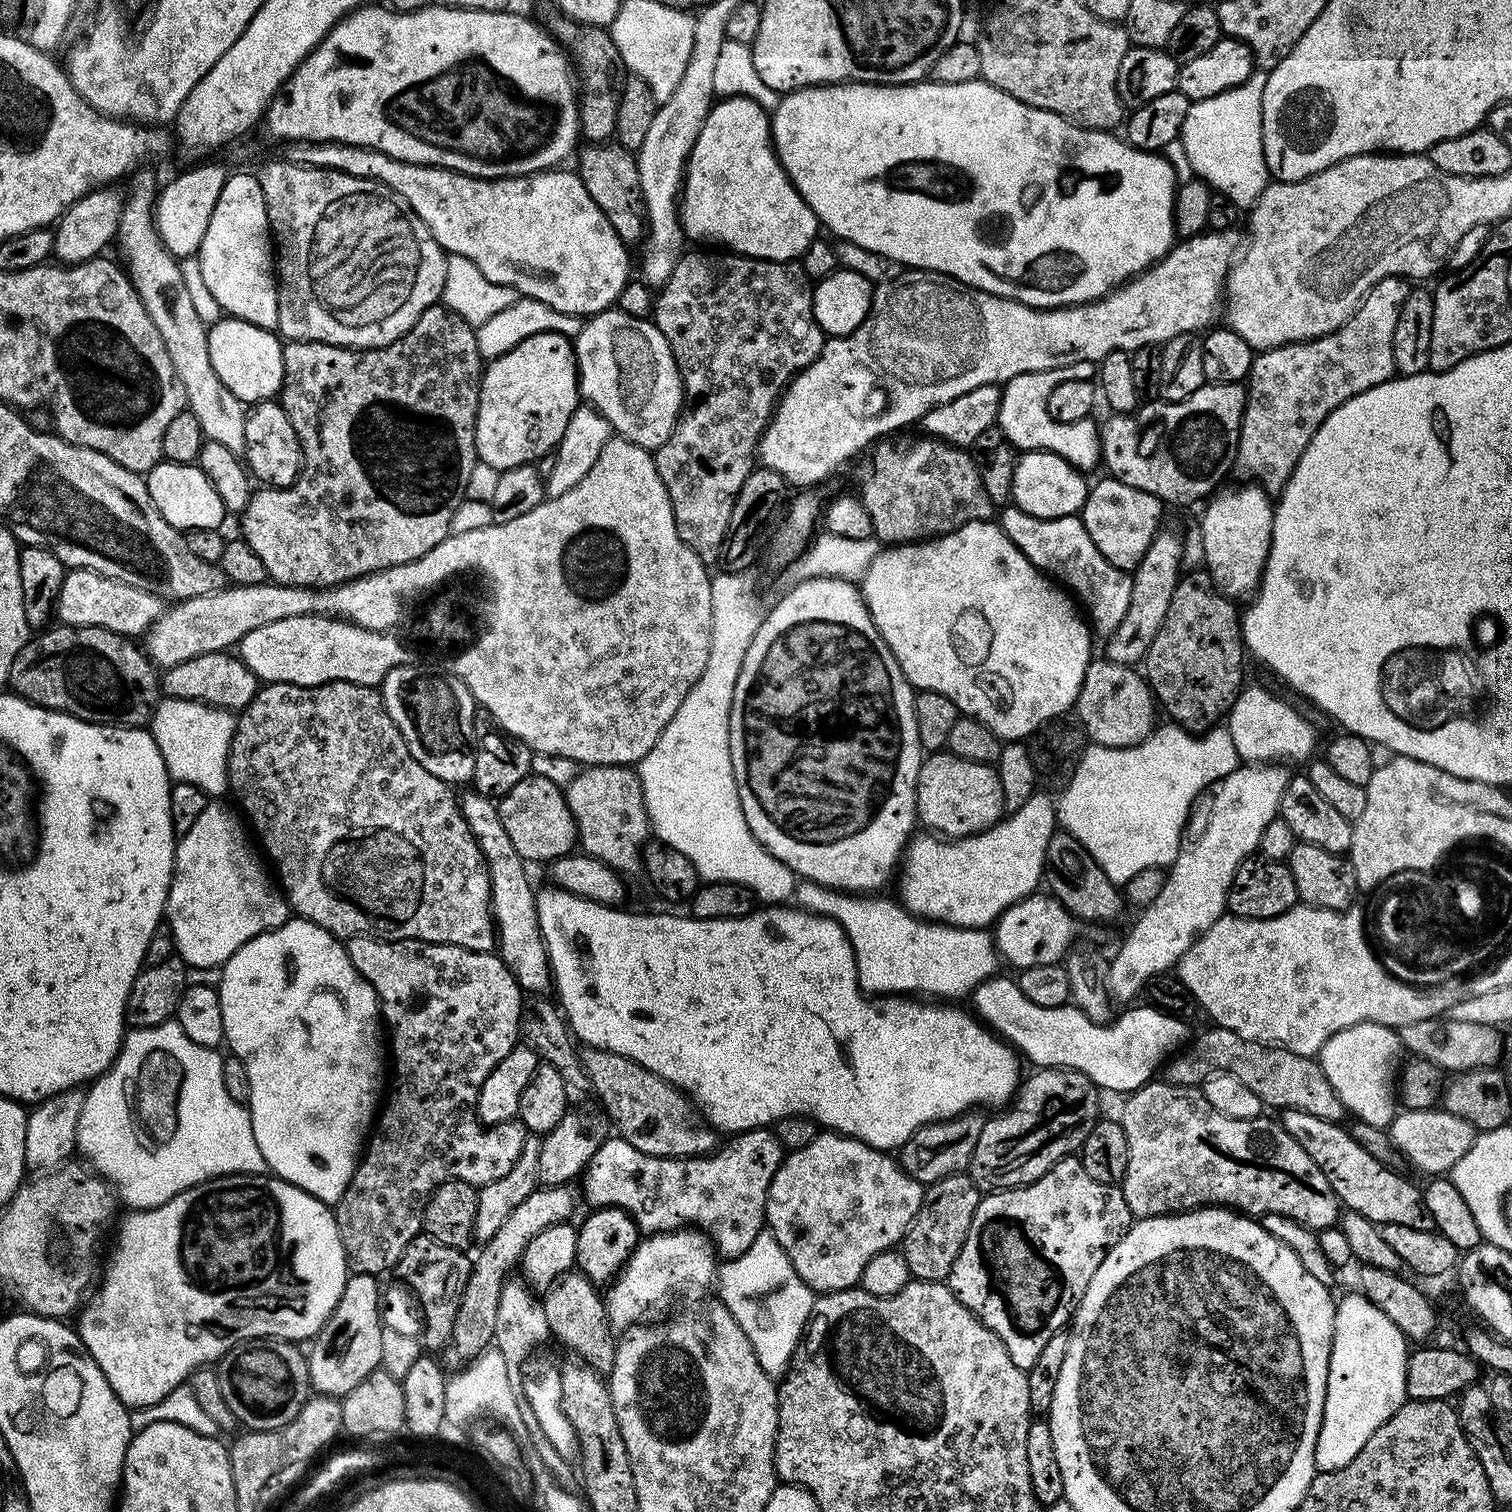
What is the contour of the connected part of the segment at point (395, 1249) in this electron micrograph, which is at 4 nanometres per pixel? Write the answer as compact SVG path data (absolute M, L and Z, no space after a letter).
M363 934L358 936L349 936L346 940L348 957L350 962L354 962L354 970L370 982L370 986L376 991L376 998L380 1001L380 1015L383 1023L386 1025L386 1032L392 1035L392 1044L390 1040L390 1060L396 1063L396 1077L391 1077L390 1091L383 1101L382 1107L378 1112L378 1123L367 1141L366 1147L361 1155L359 1164L356 1165L350 1186L342 1194L342 1198L334 1206L334 1215L336 1225L342 1238L344 1253L348 1259L349 1269L355 1274L366 1274L367 1276L379 1277L380 1272L395 1269L398 1258L402 1258L402 1250L410 1246L410 1242L418 1235L421 1235L424 1227L424 1207L430 1198L430 1194L447 1180L461 1180L470 1182L477 1186L483 1186L494 1182L498 1178L506 1178L510 1170L518 1162L522 1154L524 1144L530 1138L530 1133L519 1119L507 1120L505 1124L481 1124L479 1116L476 1115L476 1103L482 1082L510 1054L510 1050L516 1047L521 1039L520 1015L524 1013L525 993L522 991L520 983L510 974L510 970L500 961L499 955L492 952L475 952L466 950L458 946L449 944L431 944L421 940L374 940L371 936Z

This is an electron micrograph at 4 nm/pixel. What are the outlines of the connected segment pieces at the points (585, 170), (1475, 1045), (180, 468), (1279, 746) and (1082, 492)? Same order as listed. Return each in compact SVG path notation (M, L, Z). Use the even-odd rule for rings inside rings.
M605 142L602 144L585 143L579 149L579 156L578 175L582 186L586 186L586 194L590 194L590 198L594 198L598 210L602 210L602 214L606 214L610 226L614 226L618 238L624 245L639 245L646 235L646 221L635 155L627 152L618 143Z
M1435 1016L1422 1022L1410 1022L1410 1026L1399 1029L1399 1033L1405 1053L1412 1052L1408 1054L1415 1059L1428 1061L1448 1074L1499 1065L1500 1055L1504 1052L1501 1029L1478 1026L1478 1022L1458 1022L1451 1018Z
M161 462L154 465L146 473L148 493L153 506L170 522L170 526L180 529L181 533L190 530L210 530L220 528L226 513L222 506L222 498L218 498L218 490L210 486L210 478L202 474L196 464L169 464Z
M1245 686L1240 689L1226 717L1226 727L1234 740L1239 759L1249 765L1267 765L1269 762L1286 760L1307 761L1316 748L1316 732L1311 722L1303 720L1296 709L1286 701L1271 696L1264 688Z
M1021 451L1014 466L1011 503L1038 519L1075 516L1084 507L1088 497L1090 484L1089 481L1084 481L1084 476L1085 473L1081 469L1053 452Z

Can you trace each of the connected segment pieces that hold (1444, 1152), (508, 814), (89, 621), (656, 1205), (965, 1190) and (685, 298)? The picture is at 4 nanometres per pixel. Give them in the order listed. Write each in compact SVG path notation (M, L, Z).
M1418 1108L1397 1114L1390 1125L1390 1135L1393 1147L1405 1161L1409 1160L1414 1167L1421 1168L1424 1172L1432 1172L1428 1174L1448 1174L1458 1158L1462 1158L1462 1154L1470 1150L1478 1132L1470 1122L1454 1114L1443 1110Z
M529 774L510 794L499 797L498 807L506 835L525 862L551 862L569 855L577 847L576 820L572 817L565 789L550 779Z
M85 568L69 571L64 578L60 596L56 599L55 615L66 624L98 626L118 632L125 638L136 638L147 632L162 611L161 597L117 580L106 578Z
M771 1127L752 1128L748 1132L742 1132L731 1137L732 1140L728 1145L717 1147L716 1151L706 1156L689 1156L687 1158L673 1158L670 1156L651 1156L650 1154L642 1154L642 1150L638 1150L634 1146L630 1146L630 1142L619 1138L609 1138L604 1144L597 1148L592 1160L582 1173L582 1181L584 1180L584 1192L582 1188L582 1196L589 1200L592 1208L621 1208L626 1210L634 1218L634 1222L639 1226L641 1233L655 1234L657 1232L674 1232L678 1228L685 1226L698 1226L699 1231L707 1234L717 1253L724 1260L733 1260L742 1254L746 1254L746 1250L750 1250L750 1245L754 1243L754 1238L758 1238L760 1232L766 1228L766 1202L768 1201L768 1191L770 1190L770 1182L774 1182L774 1174L778 1174L781 1162L784 1161L786 1150L780 1145L780 1139L776 1137L775 1131Z
M967 1174L947 1176L925 1187L922 1206L902 1241L906 1266L910 1266L912 1277L917 1280L947 1281L966 1242L970 1222L974 1222L974 1210L978 1210L981 1199L980 1189Z
M704 250L708 252L685 251L681 256L678 266L674 266L674 274L659 289L654 300L654 323L656 329L664 335L670 350L676 359L676 365L680 368L680 381L684 384L684 407L680 415L676 417L676 424L672 427L670 438L662 442L660 448L655 449L656 469L658 478L662 478L662 486L666 486L666 494L670 494L670 502L674 510L674 522L678 526L678 534L686 546L690 546L698 554L698 558L706 566L719 561L725 540L728 539L728 527L730 526L730 510L734 510L734 498L738 490L742 490L742 482L752 473L758 460L760 436L764 433L772 414L780 403L781 395L788 383L792 381L797 372L810 366L818 358L818 354L824 345L826 334L818 326L812 309L813 281L808 279L799 262L786 260L753 260L750 256L739 254L721 254L716 250Z

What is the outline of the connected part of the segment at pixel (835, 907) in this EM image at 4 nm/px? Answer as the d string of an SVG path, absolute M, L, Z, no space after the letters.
M800 880L796 885L796 894L794 904L797 908L803 908L806 912L813 912L815 916L829 916L834 922L838 922L838 926L842 926L842 930L846 934L846 938L850 938L850 946L854 950L854 962L856 963L856 977L860 983L861 992L872 998L883 998L886 996L903 996L905 994L915 994L920 998L939 998L944 1002L959 1001L959 996L967 997L973 990L985 984L987 980L997 975L999 964L1002 964L1002 957L996 951L996 942L991 931L982 928L955 928L953 924L938 924L935 922L922 922L920 917L907 912L895 899L883 900L880 894L853 894L843 891L839 888L827 888L813 880Z

